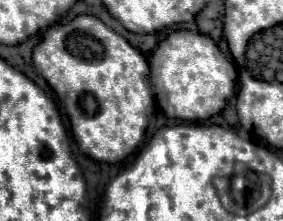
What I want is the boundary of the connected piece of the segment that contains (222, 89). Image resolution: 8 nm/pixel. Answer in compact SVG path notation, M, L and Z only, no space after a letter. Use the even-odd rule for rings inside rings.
M170 32L150 54L148 62L150 82L152 88L156 88L156 102L168 118L206 120L218 114L237 89L235 81L238 79L238 73L234 64L218 50L210 36L200 32Z

